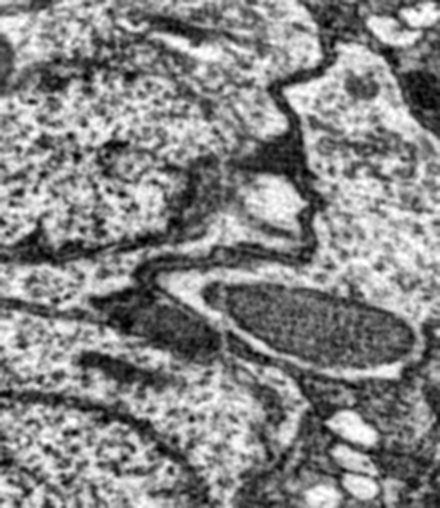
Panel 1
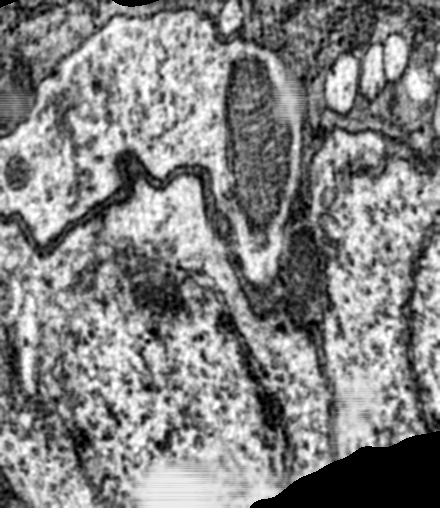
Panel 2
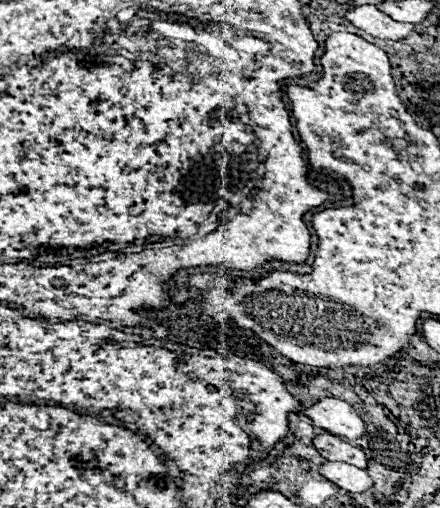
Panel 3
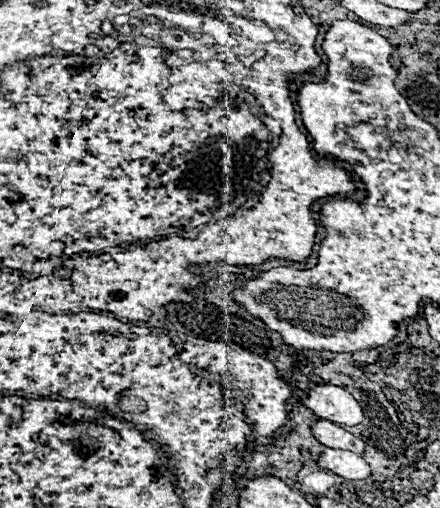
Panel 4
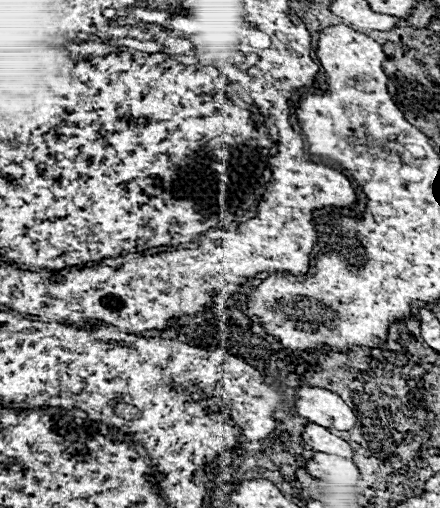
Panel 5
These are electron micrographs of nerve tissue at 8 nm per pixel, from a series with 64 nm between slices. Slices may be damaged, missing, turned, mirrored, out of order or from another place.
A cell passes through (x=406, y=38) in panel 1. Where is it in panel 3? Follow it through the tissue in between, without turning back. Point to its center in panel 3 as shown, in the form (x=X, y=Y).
(x=367, y=18)

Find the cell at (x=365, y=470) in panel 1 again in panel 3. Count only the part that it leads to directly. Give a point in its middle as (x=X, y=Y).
(x=331, y=448)

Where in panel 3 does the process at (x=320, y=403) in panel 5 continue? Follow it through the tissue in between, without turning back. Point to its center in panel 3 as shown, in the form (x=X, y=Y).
(x=332, y=414)

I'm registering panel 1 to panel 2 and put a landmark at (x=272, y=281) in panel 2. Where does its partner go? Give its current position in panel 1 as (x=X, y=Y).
(x=178, y=295)

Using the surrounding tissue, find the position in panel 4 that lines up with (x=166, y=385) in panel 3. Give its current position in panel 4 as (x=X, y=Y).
(x=170, y=376)

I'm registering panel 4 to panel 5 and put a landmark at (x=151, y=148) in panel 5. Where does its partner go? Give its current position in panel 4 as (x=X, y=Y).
(x=155, y=139)

